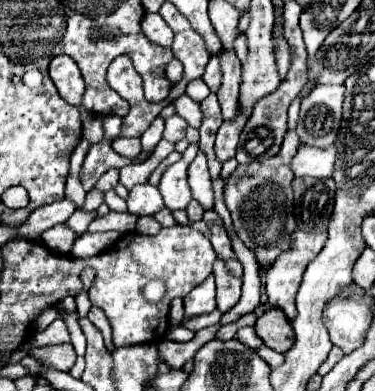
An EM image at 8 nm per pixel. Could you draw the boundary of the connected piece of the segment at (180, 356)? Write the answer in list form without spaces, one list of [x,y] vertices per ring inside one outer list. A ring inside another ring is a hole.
[[[212,326],[212,328],[204,328],[200,332],[196,332],[196,336],[192,338],[192,342],[186,342],[186,344],[176,344],[176,342],[170,342],[170,340],[162,340],[158,344],[158,352],[160,352],[160,358],[170,364],[172,370],[176,368],[182,368],[188,360],[192,360],[192,356],[212,338],[212,332],[216,332],[218,326]]]

